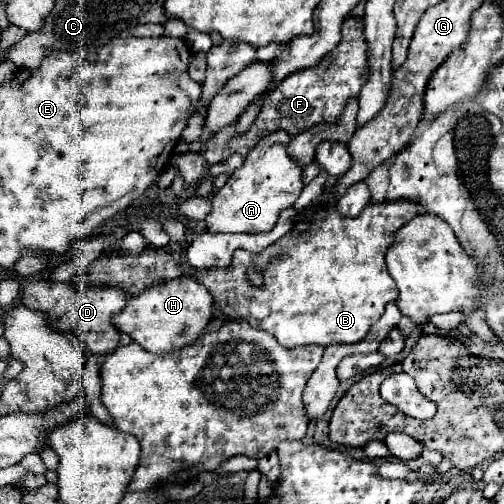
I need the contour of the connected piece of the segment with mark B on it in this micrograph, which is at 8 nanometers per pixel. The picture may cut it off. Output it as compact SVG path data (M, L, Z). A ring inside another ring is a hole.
M408 200L380 204L372 202L356 218L344 218L334 204L326 204L314 212L314 218L310 222L296 220L290 234L280 238L268 250L260 254L236 250L232 266L224 270L196 270L194 278L200 280L210 290L214 302L230 320L246 320L254 328L276 336L282 346L288 348L300 344L328 346L330 342L354 344L368 334L370 326L382 316L384 306L396 300L398 288L386 270L384 256L388 248L394 244L396 230L402 228L406 222L410 222L414 216L418 216L418 206L416 202ZM248 270L264 272L262 288L248 284L246 280Z

